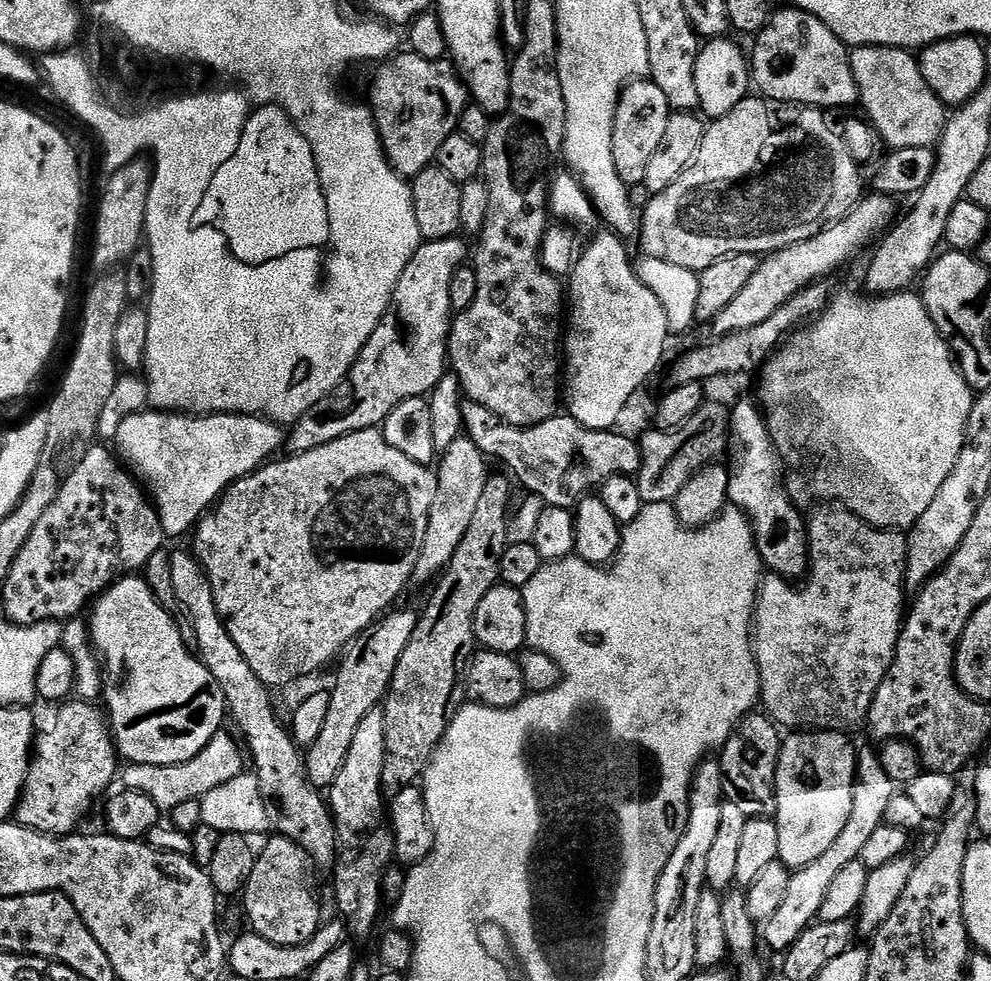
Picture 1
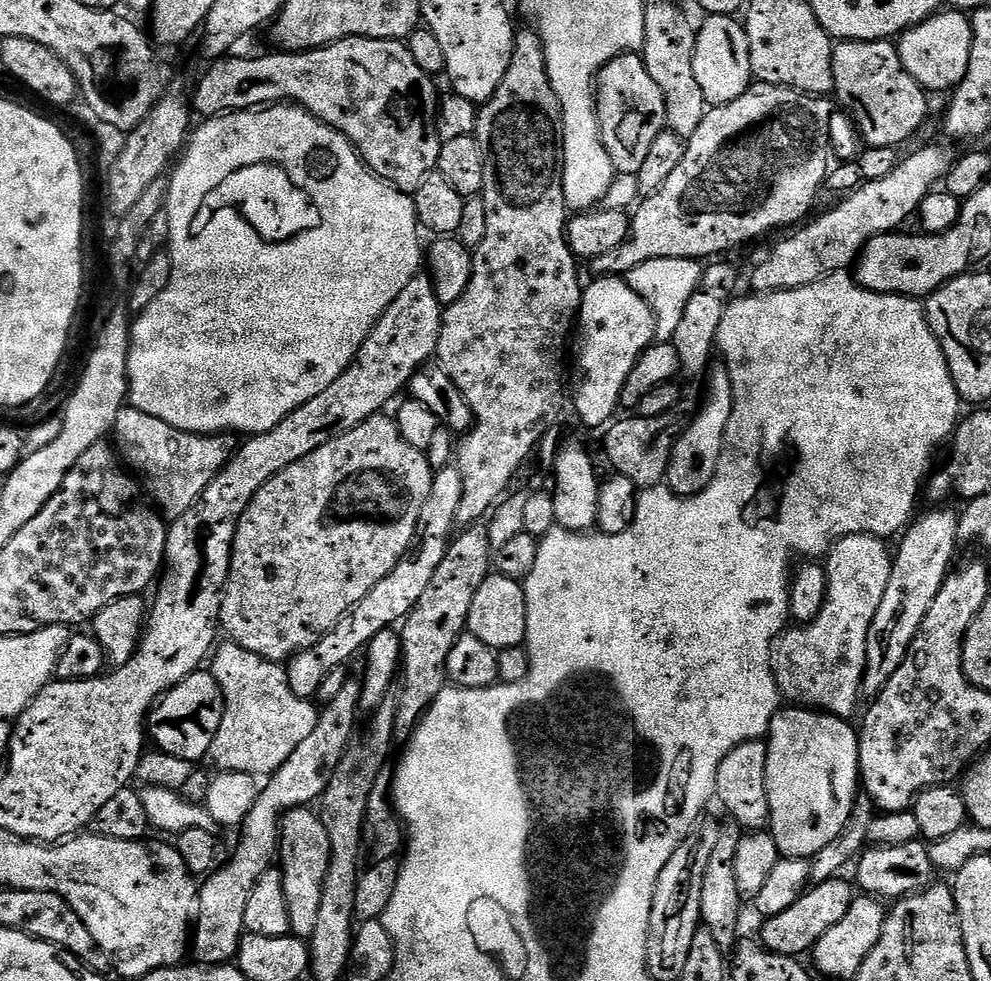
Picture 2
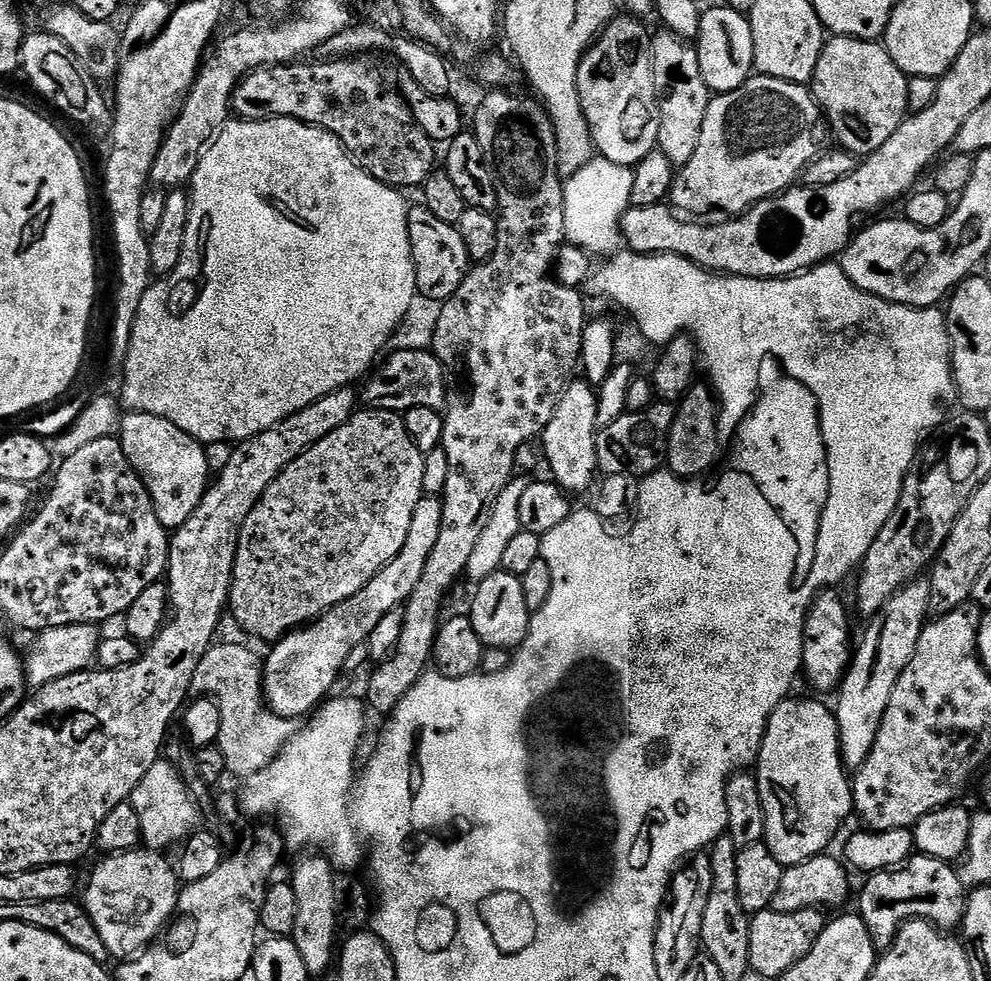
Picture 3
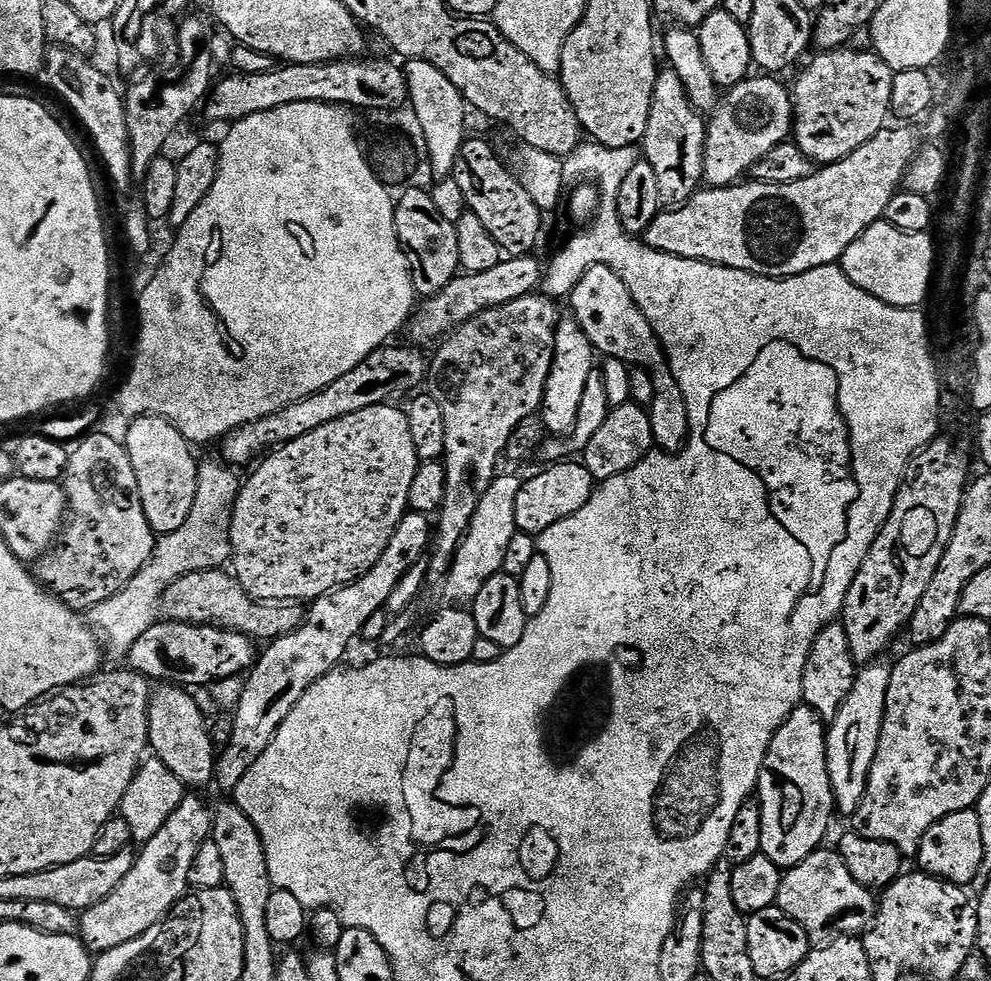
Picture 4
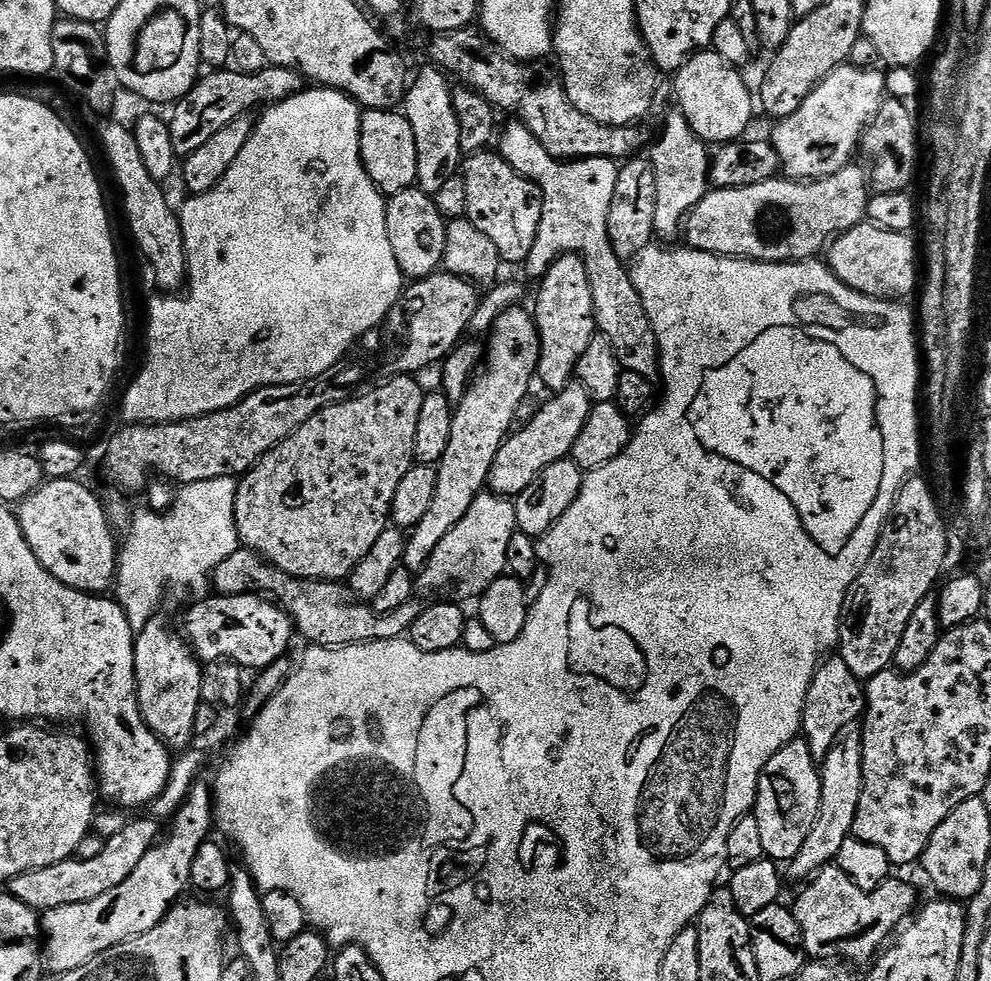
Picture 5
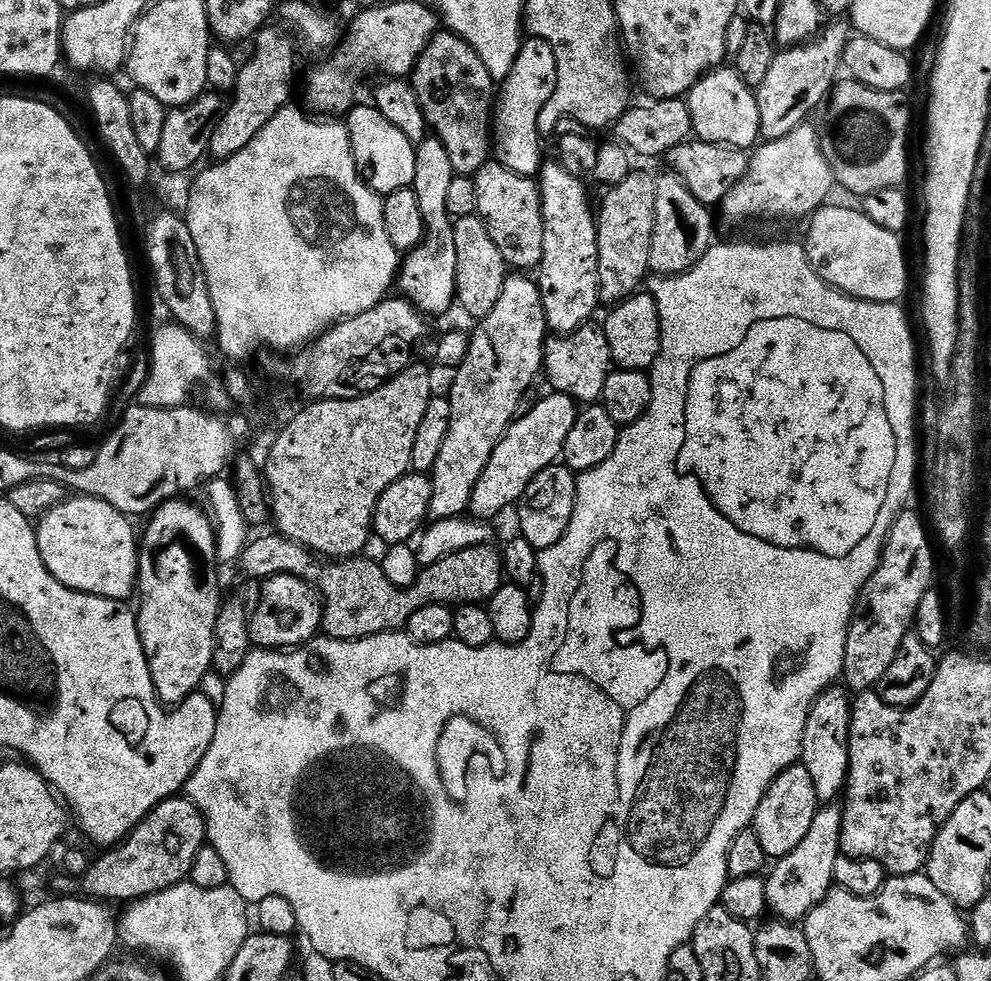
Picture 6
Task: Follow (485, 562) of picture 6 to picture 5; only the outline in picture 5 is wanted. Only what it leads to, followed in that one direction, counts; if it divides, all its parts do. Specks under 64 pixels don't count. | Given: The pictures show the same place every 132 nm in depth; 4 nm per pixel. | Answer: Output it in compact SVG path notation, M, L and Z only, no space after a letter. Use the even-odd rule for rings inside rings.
M243 546L238 550L234 550L234 554L230 554L230 558L224 559L212 571L210 584L213 584L216 587L213 589L222 596L237 596L238 594L250 592L274 598L275 603L279 604L291 618L295 631L299 635L301 632L308 639L307 643L309 645L318 648L343 648L346 644L365 644L375 640L401 639L414 622L414 618L418 618L418 614L422 614L425 607L421 601L419 602L419 599L413 598L406 602L404 606L400 606L398 610L394 610L393 613L376 613L371 603L361 602L359 599L349 595L343 583L330 580L299 580L297 576L291 576L282 570L278 570L272 564L269 564L267 560L263 560L254 550Z

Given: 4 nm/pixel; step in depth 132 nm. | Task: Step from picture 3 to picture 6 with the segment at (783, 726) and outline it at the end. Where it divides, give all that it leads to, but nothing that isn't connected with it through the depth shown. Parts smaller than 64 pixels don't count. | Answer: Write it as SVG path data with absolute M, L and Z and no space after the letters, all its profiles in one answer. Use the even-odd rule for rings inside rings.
M803 766L786 769L776 781L769 786L762 802L756 811L754 827L762 842L762 850L766 850L769 858L779 858L790 854L806 838L810 830L810 822L814 822L814 814L818 801L814 794L814 782L810 782L810 774Z

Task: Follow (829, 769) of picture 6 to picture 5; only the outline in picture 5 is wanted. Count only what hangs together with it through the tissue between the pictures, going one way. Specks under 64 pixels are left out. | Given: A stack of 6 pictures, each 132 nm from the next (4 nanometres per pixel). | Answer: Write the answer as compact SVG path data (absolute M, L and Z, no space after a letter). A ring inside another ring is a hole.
M832 654L821 663L819 670L810 682L810 690L806 690L806 702L800 719L800 730L806 746L810 746L810 754L817 762L823 762L826 754L834 750L834 742L846 730L846 726L856 724L863 717L865 685L846 666L839 654Z

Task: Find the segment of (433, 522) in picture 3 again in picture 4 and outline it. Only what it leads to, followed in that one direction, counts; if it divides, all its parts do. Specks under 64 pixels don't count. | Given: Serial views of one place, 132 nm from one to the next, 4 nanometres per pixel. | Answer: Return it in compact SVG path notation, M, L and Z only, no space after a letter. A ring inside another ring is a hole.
M411 510L405 512L402 522L398 522L398 530L394 530L394 538L390 538L390 546L386 546L382 558L378 558L378 562L374 562L374 566L366 574L362 574L362 578L358 578L352 584L336 588L333 592L322 594L318 599L311 601L303 624L300 624L290 634L271 641L265 647L268 649L265 652L263 649L257 655L256 663L252 665L243 681L241 698L234 709L233 736L218 752L214 777L215 787L220 787L228 794L235 793L238 782L242 782L242 778L246 778L250 766L254 766L254 762L258 762L260 755L268 749L274 734L282 726L286 714L290 714L290 710L294 710L298 698L302 698L302 694L306 694L306 690L318 678L337 671L341 667L340 659L347 654L352 639L355 641L359 637L362 626L376 612L385 609L390 594L394 591L394 586L398 586L398 582L402 582L402 578L410 570L410 566L419 564L425 559L430 548L433 531L433 525L425 513Z

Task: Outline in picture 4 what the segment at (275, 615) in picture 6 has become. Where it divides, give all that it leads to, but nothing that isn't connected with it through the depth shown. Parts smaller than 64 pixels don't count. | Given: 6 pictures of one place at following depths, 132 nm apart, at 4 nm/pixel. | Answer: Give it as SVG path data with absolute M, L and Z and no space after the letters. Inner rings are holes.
M161 619L152 624L146 634L138 634L138 640L130 646L126 664L131 671L148 677L149 681L171 681L195 690L201 686L211 686L218 680L247 673L256 663L257 655L257 645L249 637L230 632L227 628Z

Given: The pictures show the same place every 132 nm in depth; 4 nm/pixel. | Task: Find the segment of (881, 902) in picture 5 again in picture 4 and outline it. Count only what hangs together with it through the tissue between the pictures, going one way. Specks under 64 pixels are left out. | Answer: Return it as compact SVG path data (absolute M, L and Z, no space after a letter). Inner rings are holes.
M821 846L811 852L798 866L787 869L780 877L775 907L781 908L794 922L806 930L809 945L823 946L839 936L856 936L868 931L876 917L878 900L873 889L862 886L850 878L846 862L839 851Z

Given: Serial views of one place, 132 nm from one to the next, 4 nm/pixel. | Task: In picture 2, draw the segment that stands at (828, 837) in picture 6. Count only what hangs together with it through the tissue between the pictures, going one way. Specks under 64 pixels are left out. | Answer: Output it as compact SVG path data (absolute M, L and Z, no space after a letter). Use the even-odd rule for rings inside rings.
M928 512L924 517L913 519L910 527L903 533L904 541L900 549L895 549L892 561L892 577L890 586L886 586L886 598L882 598L882 606L878 606L878 614L870 628L868 639L868 662L864 675L863 695L874 698L884 689L886 682L902 666L918 630L922 626L922 618L926 618L926 610L938 598L938 590L942 590L944 579L953 567L952 559L956 556L956 543L961 543L958 534L960 517L952 512Z

